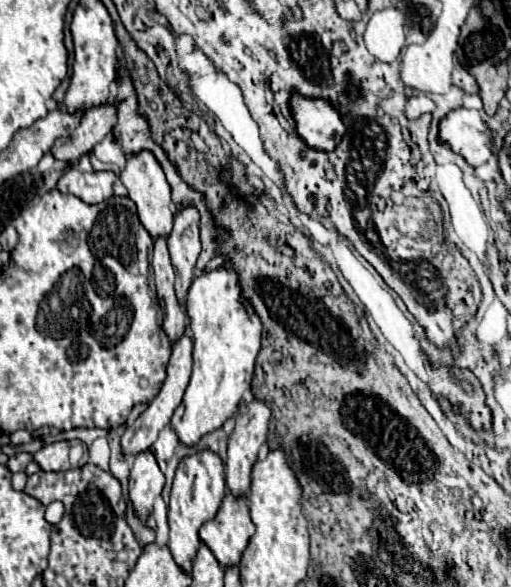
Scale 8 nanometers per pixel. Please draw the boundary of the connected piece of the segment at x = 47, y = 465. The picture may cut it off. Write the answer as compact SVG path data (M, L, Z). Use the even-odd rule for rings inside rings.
M69 442L47 444L39 452L33 454L33 460L45 472L65 472L65 470L71 470L71 464L69 464L69 446L71 446Z

